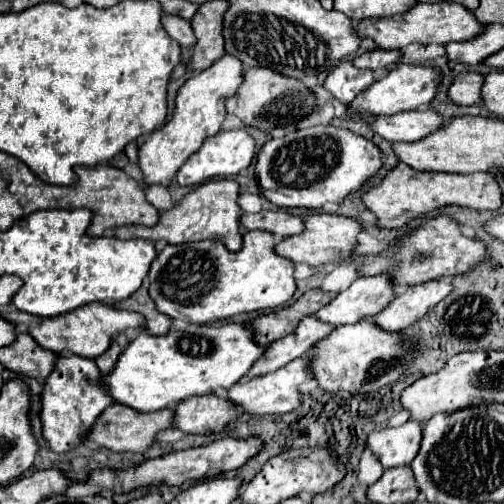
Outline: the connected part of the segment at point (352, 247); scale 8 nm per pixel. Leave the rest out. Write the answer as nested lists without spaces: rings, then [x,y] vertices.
[[[310,214],[306,218],[306,230],[284,238],[282,242],[276,244],[276,252],[294,264],[310,264],[310,266],[322,266],[326,262],[344,262],[350,260],[352,254],[356,252],[356,236],[362,232],[362,224],[354,218],[348,216],[338,216],[338,214]]]

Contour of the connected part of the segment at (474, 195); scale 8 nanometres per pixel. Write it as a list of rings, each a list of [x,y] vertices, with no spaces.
[[[400,162],[388,176],[382,180],[380,186],[370,188],[362,196],[368,210],[378,216],[378,226],[384,228],[402,228],[408,222],[448,204],[470,206],[478,210],[496,210],[502,206],[502,190],[490,172],[476,172],[476,174],[446,174],[446,172],[420,172],[412,166]]]

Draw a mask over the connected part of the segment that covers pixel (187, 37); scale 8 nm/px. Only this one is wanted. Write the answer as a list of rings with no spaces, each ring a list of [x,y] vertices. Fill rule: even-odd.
[[[164,14],[162,16],[162,26],[168,32],[168,36],[172,36],[182,48],[190,48],[190,46],[196,44],[196,36],[194,36],[194,30],[192,30],[188,20],[176,18],[172,14]]]

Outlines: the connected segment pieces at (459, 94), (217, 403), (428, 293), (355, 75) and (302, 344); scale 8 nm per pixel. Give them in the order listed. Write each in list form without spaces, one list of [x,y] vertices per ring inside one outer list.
[[[464,72],[458,74],[456,80],[452,82],[448,96],[452,102],[462,104],[462,106],[470,106],[470,104],[480,104],[480,92],[482,92],[482,84],[484,84],[484,76],[478,72]]]
[[[226,396],[188,398],[176,406],[174,428],[186,434],[218,434],[238,416],[242,416],[242,412]]]
[[[430,280],[408,286],[400,296],[396,296],[396,300],[390,302],[388,308],[376,314],[374,320],[384,330],[402,330],[426,316],[452,290],[454,286],[450,280]]]
[[[350,62],[338,64],[326,78],[324,88],[332,92],[342,104],[350,104],[356,96],[376,82],[372,70],[358,70]]]
[[[306,316],[292,334],[288,334],[268,346],[268,354],[264,356],[264,362],[256,364],[256,370],[252,370],[252,374],[248,374],[248,376],[260,376],[260,374],[278,370],[284,364],[292,362],[294,358],[308,356],[308,352],[322,338],[326,338],[332,330],[336,330],[334,324],[328,326],[328,322],[322,322],[316,316]]]

